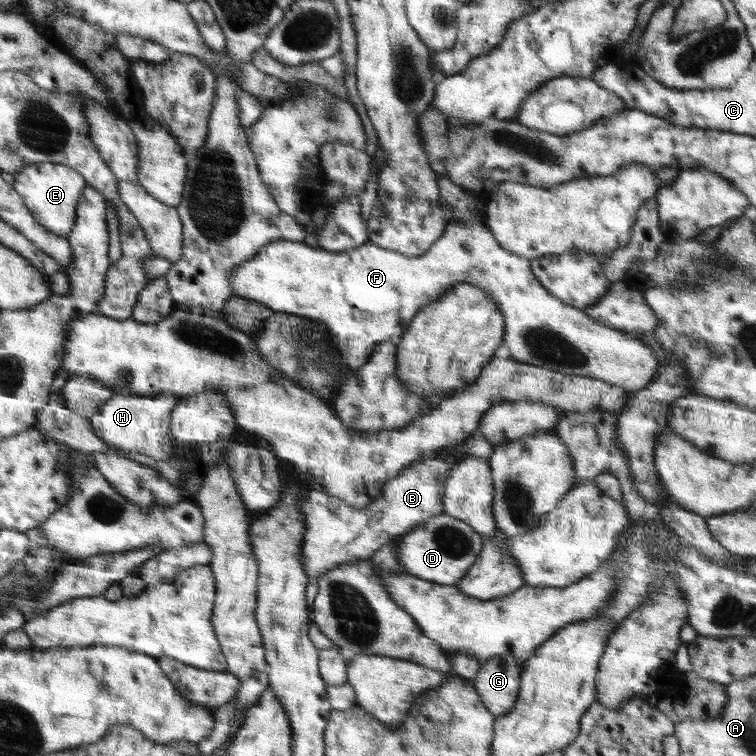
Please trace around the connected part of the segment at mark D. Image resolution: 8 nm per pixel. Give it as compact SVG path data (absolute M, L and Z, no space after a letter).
M439 514L401 535L397 557L409 575L442 585L454 585L474 564L484 544L484 536L474 531L466 522L448 514Z

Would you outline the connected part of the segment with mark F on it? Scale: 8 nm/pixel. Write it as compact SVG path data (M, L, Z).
M474 220L449 223L442 236L420 257L406 257L397 250L386 250L370 242L356 249L335 253L307 246L304 242L278 239L266 244L256 258L240 264L230 276L233 297L261 302L273 312L321 321L336 340L337 350L351 370L358 369L367 361L376 343L399 339L424 306L452 290L456 284L472 284L495 298L504 320L503 343L508 346L511 358L517 361L546 367L560 374L596 378L630 394L646 388L658 376L660 366L655 354L640 336L632 338L618 329L603 326L584 314L583 310L562 302L546 291L532 274L530 261L503 250L489 227Z

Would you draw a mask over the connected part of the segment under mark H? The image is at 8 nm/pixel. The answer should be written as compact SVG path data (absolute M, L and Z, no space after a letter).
M172 393L151 396L112 396L102 404L100 412L89 418L92 430L109 446L130 451L150 458L168 462L178 457L173 449L173 436L170 432L171 414L180 398Z

